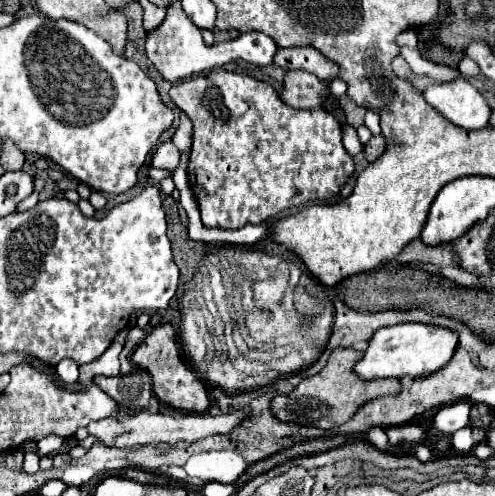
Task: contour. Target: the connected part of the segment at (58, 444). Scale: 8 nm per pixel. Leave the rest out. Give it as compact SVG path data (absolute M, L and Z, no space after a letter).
M48 434L46 438L42 438L38 442L38 456L50 456L50 454L58 452L62 448L62 444L64 444L64 438L54 436L54 434Z

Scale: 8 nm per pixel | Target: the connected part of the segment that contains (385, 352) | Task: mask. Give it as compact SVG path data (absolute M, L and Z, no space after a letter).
M396 324L388 328L380 328L368 342L364 356L354 364L354 374L360 380L376 380L376 378L420 378L434 374L436 370L444 368L454 350L456 350L458 336L448 328L426 326L426 324Z

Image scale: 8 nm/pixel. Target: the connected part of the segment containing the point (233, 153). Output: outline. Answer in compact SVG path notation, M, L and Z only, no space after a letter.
M212 70L210 74L196 76L192 80L186 80L186 82L172 86L170 98L176 106L180 106L188 114L188 118L194 124L194 138L192 138L192 150L190 150L190 162L188 162L188 178L190 178L190 188L194 192L194 198L196 198L200 214L202 214L202 224L206 228L240 230L248 224L260 224L260 222L268 220L270 216L274 216L286 208L302 206L302 204L314 202L314 200L328 200L334 194L338 194L338 190L344 186L344 182L354 172L354 160L346 152L346 148L342 146L342 126L328 110L296 110L296 108L288 106L286 102L282 102L278 98L278 92L270 84L260 82L252 76L242 76L242 74L228 72L228 70Z

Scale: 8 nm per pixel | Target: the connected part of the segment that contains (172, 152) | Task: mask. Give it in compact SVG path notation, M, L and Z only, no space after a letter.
M168 140L164 144L160 144L152 156L152 162L150 162L152 168L158 168L158 170L168 170L170 174L174 174L174 170L180 166L180 154L176 150L176 146Z

